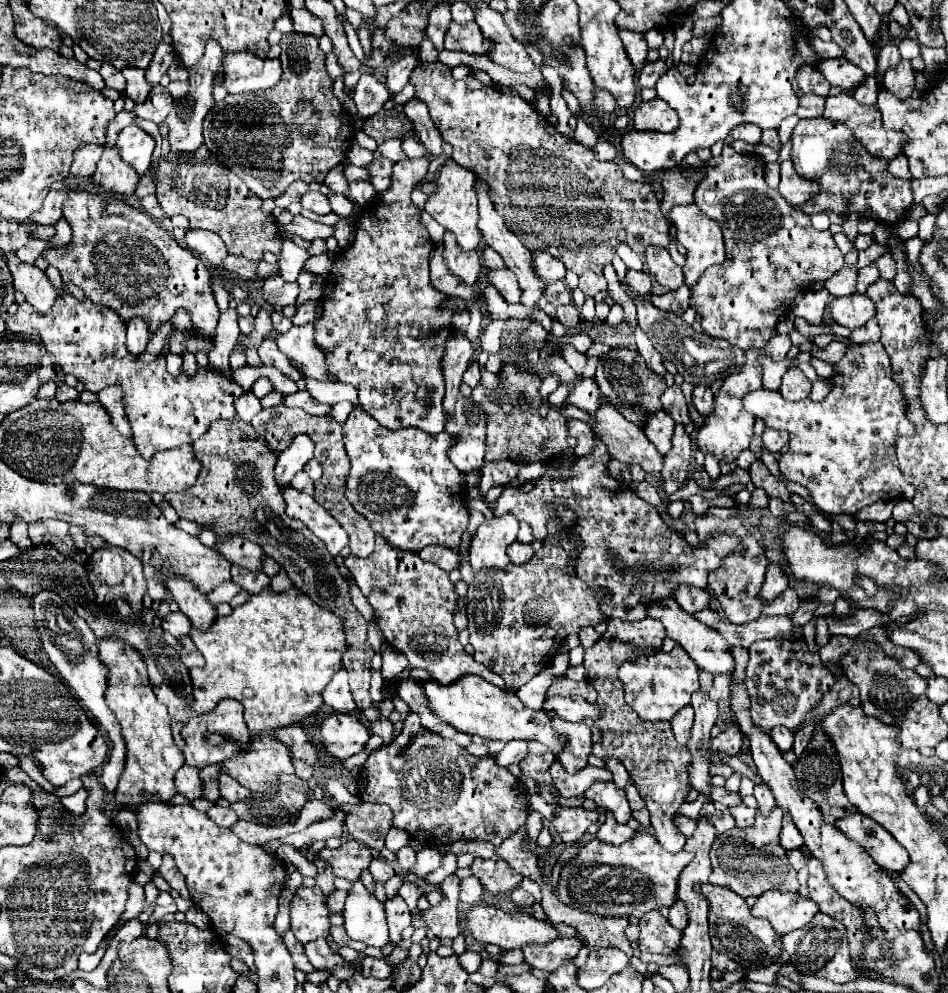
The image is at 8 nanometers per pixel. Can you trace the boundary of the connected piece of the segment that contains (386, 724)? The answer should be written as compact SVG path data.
M378 716L378 718L370 720L370 730L372 730L372 734L384 738L386 742L390 742L392 736L394 736L394 726L392 726L392 722L390 722L388 718L384 718L384 716Z

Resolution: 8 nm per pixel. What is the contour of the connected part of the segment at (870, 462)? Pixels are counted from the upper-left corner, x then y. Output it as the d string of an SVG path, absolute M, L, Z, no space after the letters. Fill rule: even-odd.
M866 342L858 346L850 346L846 356L836 364L836 376L830 378L832 390L826 400L812 402L786 402L778 390L758 388L746 396L746 410L754 416L762 416L768 428L786 430L790 434L790 450L786 452L786 460L778 462L780 472L790 480L808 490L812 502L826 514L856 514L860 508L878 502L878 500L896 500L914 496L914 486L908 484L898 468L894 438L898 434L896 426L902 418L906 418L906 400L898 386L892 380L890 360L882 342Z

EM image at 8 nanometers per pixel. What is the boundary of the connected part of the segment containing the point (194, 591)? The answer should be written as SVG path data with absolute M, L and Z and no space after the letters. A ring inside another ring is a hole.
M172 578L166 582L170 594L176 598L180 610L190 618L192 626L206 630L214 622L216 606L208 602L206 594L202 594L190 580L186 578Z

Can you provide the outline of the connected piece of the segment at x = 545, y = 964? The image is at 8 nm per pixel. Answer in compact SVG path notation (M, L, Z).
M556 938L548 944L524 944L524 960L538 970L554 972L562 962L572 960L584 946L580 938Z

